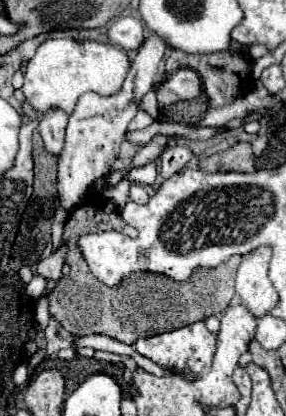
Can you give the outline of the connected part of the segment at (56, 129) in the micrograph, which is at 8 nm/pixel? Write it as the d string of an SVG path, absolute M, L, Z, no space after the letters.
M53 107L51 111L43 113L43 119L39 123L39 133L45 141L45 149L53 155L59 155L63 149L63 137L65 137L65 127L67 127L67 113L59 111Z

